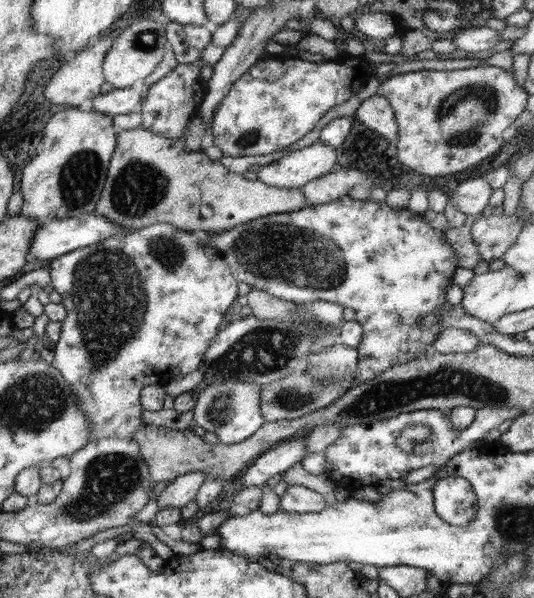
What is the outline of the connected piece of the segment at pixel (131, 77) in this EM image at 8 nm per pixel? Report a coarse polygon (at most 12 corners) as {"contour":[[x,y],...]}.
{"contour":[[141,19],[103,59],[103,78],[129,89],[162,61],[167,29]]}

